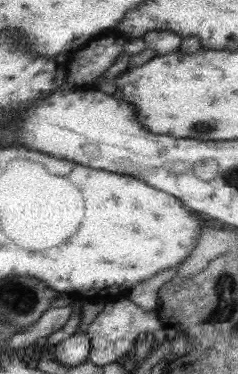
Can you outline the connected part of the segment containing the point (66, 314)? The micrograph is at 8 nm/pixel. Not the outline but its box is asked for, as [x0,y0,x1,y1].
[16,304,75,346]

